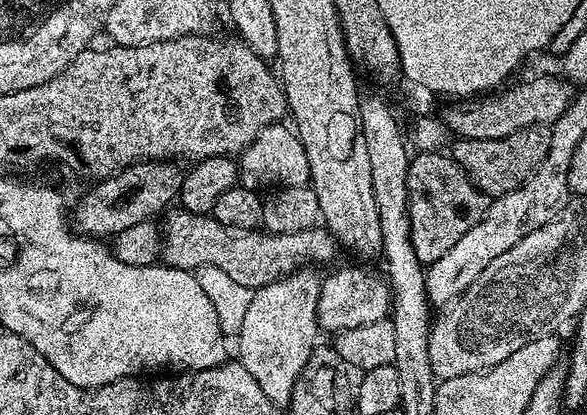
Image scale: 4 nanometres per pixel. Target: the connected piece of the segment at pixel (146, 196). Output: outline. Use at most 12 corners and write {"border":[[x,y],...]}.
{"border":[[141,160],[71,209],[82,236],[117,236],[179,197],[179,163]]}

